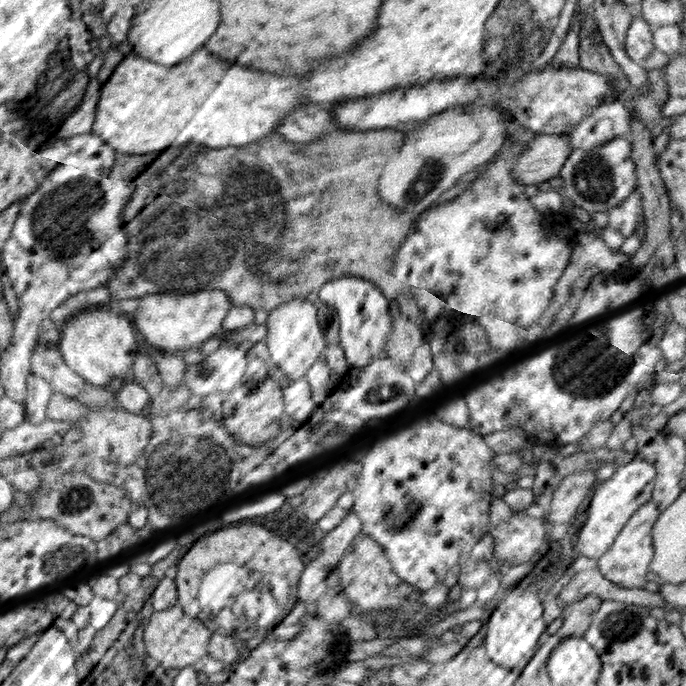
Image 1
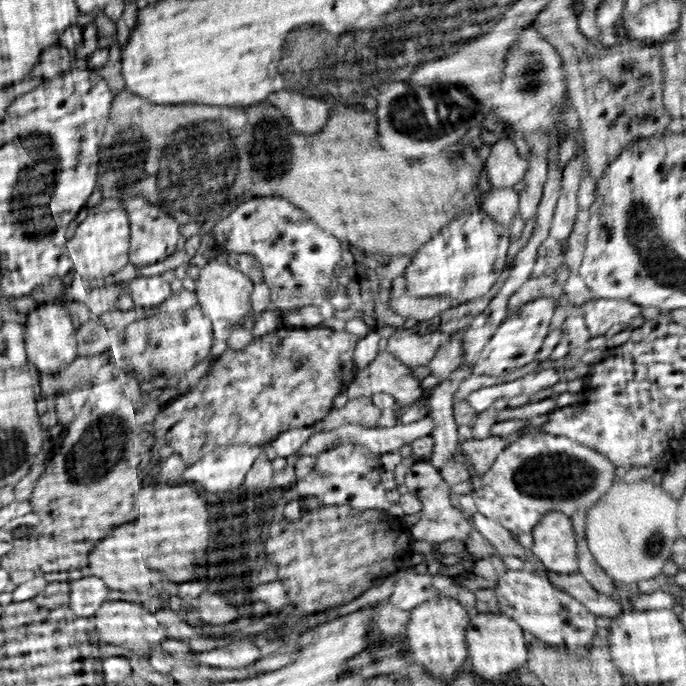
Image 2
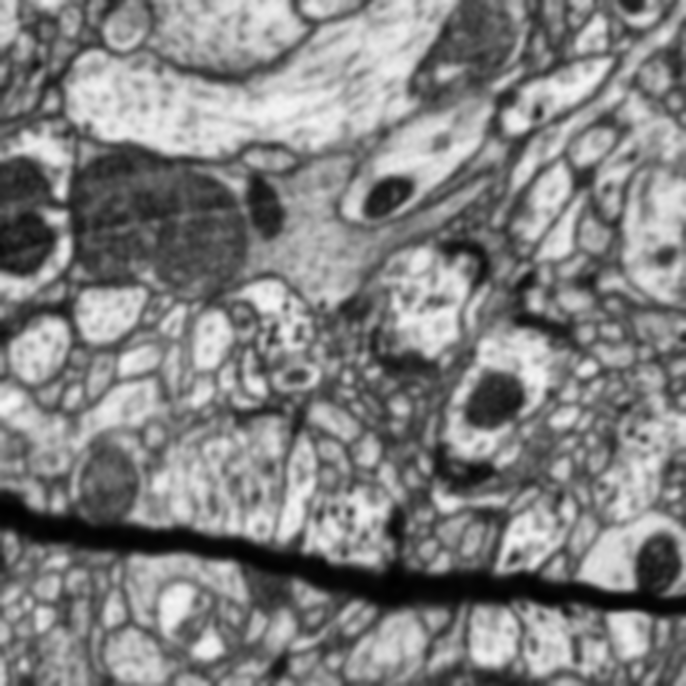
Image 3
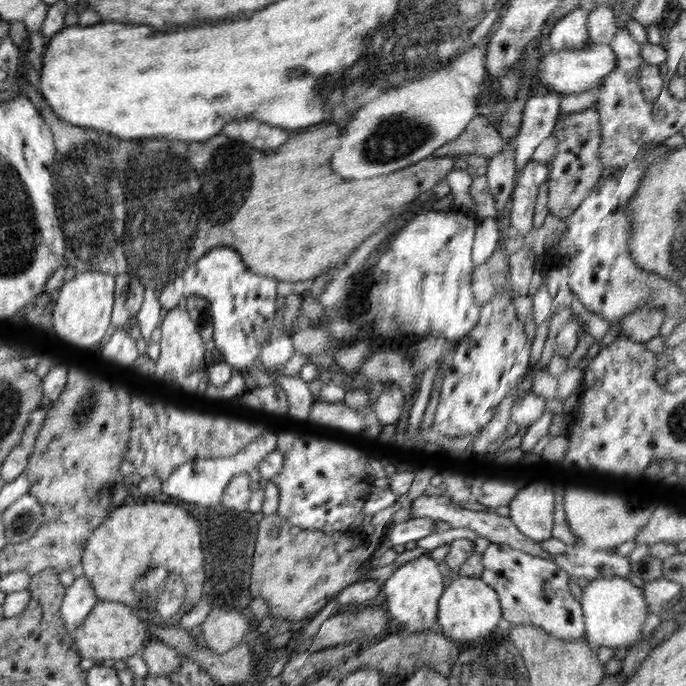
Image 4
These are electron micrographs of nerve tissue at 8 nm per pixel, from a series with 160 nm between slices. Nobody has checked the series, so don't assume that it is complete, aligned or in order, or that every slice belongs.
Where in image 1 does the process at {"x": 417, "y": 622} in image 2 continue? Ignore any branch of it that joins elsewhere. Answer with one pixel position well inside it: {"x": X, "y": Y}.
{"x": 515, "y": 631}

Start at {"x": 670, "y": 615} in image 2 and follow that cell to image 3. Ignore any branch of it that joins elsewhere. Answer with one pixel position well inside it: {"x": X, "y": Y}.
{"x": 630, "y": 630}

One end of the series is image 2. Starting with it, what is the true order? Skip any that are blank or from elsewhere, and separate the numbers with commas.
2, 4, 3, 1

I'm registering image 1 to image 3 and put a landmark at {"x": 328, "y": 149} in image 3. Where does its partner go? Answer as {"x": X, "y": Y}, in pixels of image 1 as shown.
{"x": 386, "y": 116}

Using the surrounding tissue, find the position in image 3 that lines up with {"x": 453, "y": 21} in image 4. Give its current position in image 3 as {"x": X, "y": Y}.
{"x": 493, "y": 35}

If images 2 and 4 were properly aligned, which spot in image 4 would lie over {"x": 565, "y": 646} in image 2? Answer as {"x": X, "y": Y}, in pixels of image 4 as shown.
{"x": 539, "y": 612}

